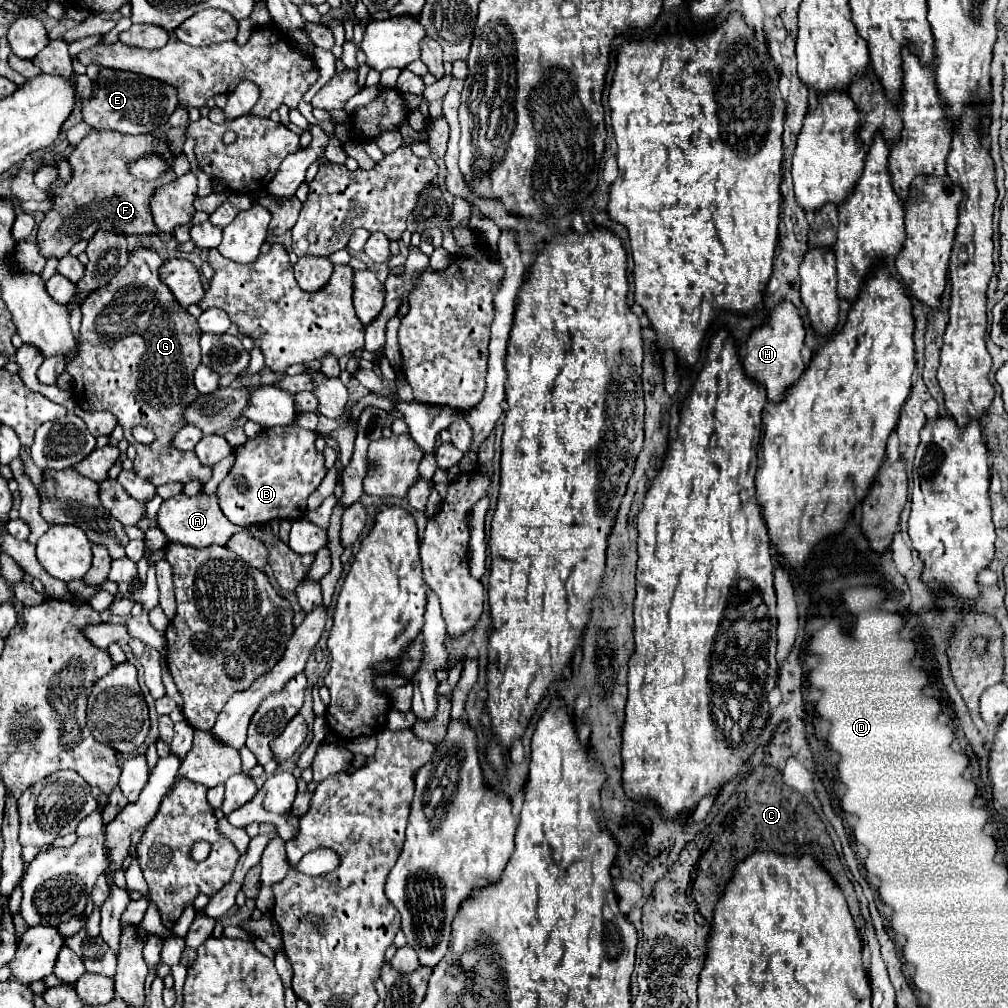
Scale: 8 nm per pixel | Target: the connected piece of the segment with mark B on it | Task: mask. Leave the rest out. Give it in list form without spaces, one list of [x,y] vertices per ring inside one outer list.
[[[295,425],[263,429],[255,439],[235,449],[235,467],[219,483],[217,497],[223,515],[235,525],[263,525],[271,519],[301,519],[309,495],[319,487],[327,469],[315,447],[317,433]]]

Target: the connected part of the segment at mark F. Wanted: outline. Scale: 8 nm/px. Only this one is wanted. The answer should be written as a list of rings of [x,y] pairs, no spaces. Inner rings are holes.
[[[93,129],[69,155],[69,163],[73,167],[73,179],[65,187],[59,187],[51,193],[55,207],[45,213],[45,219],[37,231],[37,245],[45,257],[63,257],[75,243],[91,241],[91,237],[101,229],[127,237],[157,235],[163,243],[169,243],[175,237],[175,231],[159,231],[155,227],[149,209],[151,193],[177,177],[173,173],[173,153],[163,141],[159,141],[159,137]],[[147,153],[157,153],[163,157],[163,161],[167,161],[167,171],[153,181],[137,179],[129,171],[131,161]]]

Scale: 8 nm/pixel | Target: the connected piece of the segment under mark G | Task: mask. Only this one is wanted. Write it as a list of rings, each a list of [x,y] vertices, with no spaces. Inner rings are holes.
[[[137,247],[131,253],[129,263],[103,289],[97,289],[91,297],[87,297],[81,305],[81,353],[73,363],[67,363],[67,373],[73,377],[73,397],[81,409],[111,411],[119,425],[123,425],[125,439],[137,449],[133,469],[141,479],[151,479],[157,487],[171,481],[187,483],[191,479],[207,483],[211,479],[211,467],[199,463],[193,451],[177,451],[171,447],[171,439],[181,427],[185,427],[183,409],[199,395],[191,377],[201,363],[201,329],[197,319],[177,303],[169,287],[159,279],[159,265],[163,265],[163,259],[155,251]],[[135,425],[151,429],[155,433],[155,441],[149,445],[137,443],[131,433]]]

